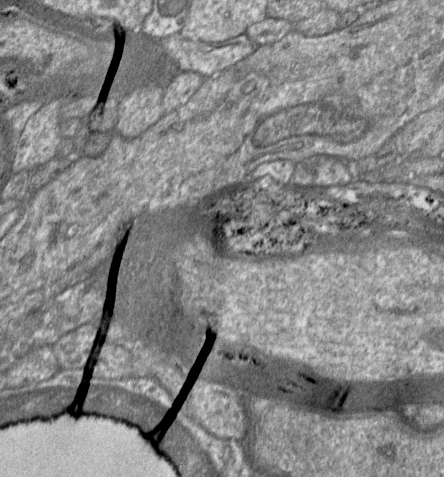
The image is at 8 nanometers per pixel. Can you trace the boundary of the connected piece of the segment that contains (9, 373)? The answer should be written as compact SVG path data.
M52 346L36 347L4 373L6 388L39 383L52 377L58 370Z

